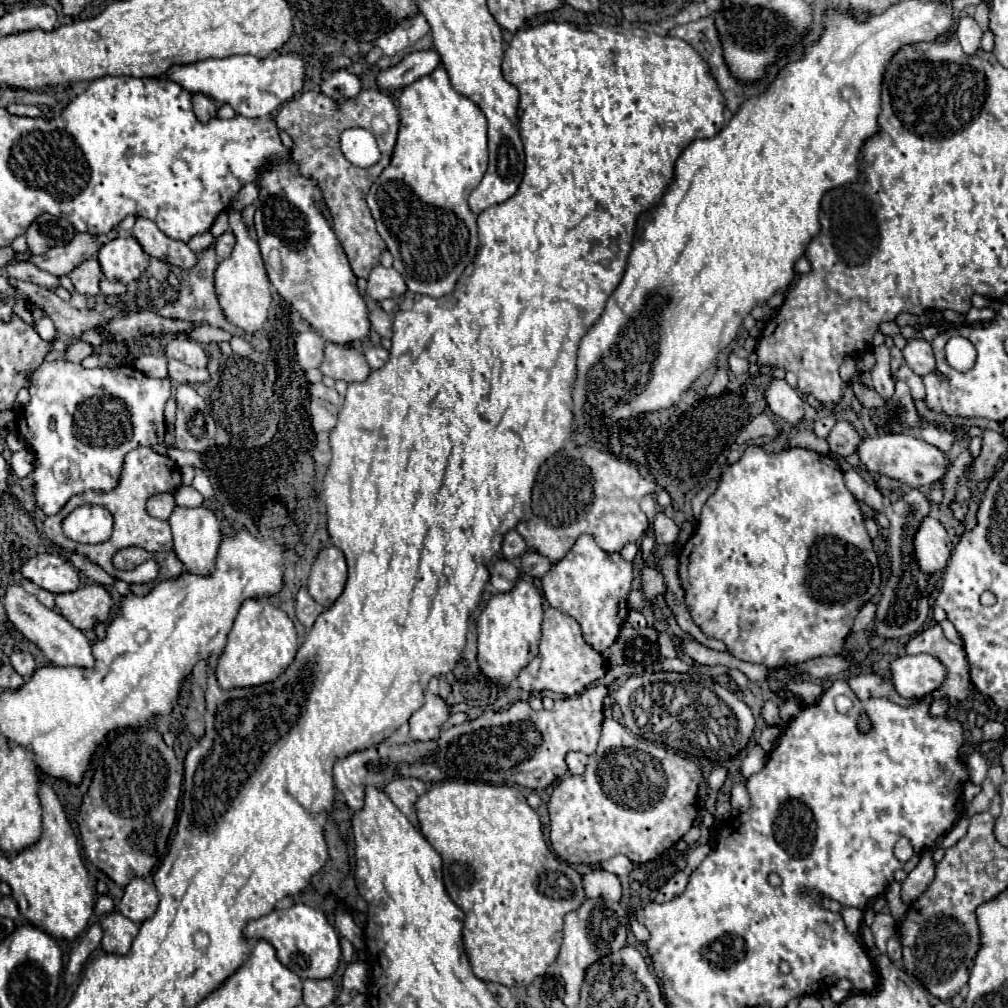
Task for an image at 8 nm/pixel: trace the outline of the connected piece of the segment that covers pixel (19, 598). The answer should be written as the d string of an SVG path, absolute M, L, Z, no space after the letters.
M10 586L6 590L4 608L6 608L6 614L8 614L10 622L16 624L16 628L26 636L26 640L30 640L32 644L42 648L42 652L46 654L46 658L54 666L62 666L62 668L64 666L94 668L96 660L94 660L94 654L92 654L92 640L82 630L68 624L68 620L64 620L62 614L52 612L50 608L40 604L38 598L28 594L22 586Z

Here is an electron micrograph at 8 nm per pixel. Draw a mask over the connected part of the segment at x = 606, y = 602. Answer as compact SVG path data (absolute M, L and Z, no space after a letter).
M580 536L568 556L552 566L542 578L542 592L550 606L576 618L582 626L584 638L598 652L606 650L618 636L628 618L628 594L634 580L634 568L618 552L604 552L594 536Z

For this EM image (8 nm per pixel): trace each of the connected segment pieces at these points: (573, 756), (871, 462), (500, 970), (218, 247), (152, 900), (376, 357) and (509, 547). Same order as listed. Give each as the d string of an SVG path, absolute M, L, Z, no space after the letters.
M570 752L566 756L566 764L570 768L570 774L578 776L578 774L584 774L586 770L586 764L588 764L588 756L586 754L580 754L580 752Z
M878 432L874 436L866 436L858 442L856 454L858 454L860 462L868 468L868 472L884 474L892 480L898 480L906 488L932 486L934 482L938 482L946 474L946 470L950 466L944 452L940 452L936 446L932 446L924 440L916 440L908 434Z
M442 780L418 796L416 814L420 832L442 856L444 886L454 904L466 914L462 944L474 974L484 982L510 988L516 984L528 986L556 960L562 944L562 918L586 900L582 876L548 850L538 814L514 786Z
M230 230L224 232L220 238L216 238L216 242L214 242L214 250L216 250L218 260L224 260L224 258L230 256L230 252L232 252L232 248L234 248L234 242L236 242L236 238L232 236Z
M132 878L124 890L118 910L136 924L142 924L154 916L158 908L158 894L154 884L144 878Z
M370 346L370 348L364 350L364 356L366 356L370 368L378 370L378 368L382 368L382 366L388 362L389 351L384 350L382 346Z
M510 530L502 542L502 556L506 560L514 560L516 556L520 556L524 552L526 552L526 544L524 544L522 536L516 530Z

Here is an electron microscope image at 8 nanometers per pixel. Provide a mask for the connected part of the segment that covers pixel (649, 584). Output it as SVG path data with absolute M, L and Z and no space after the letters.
M646 566L642 570L642 588L646 592L648 598L654 598L658 594L664 594L666 592L666 584L664 584L664 576L658 568L650 568Z

